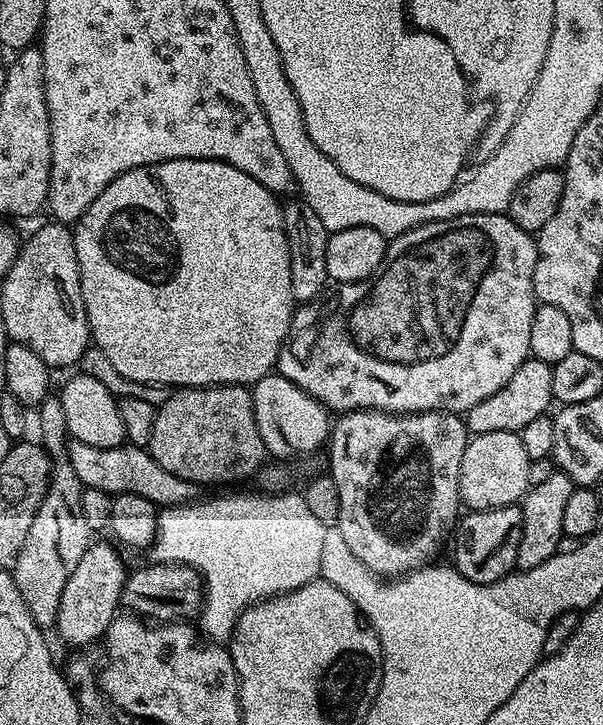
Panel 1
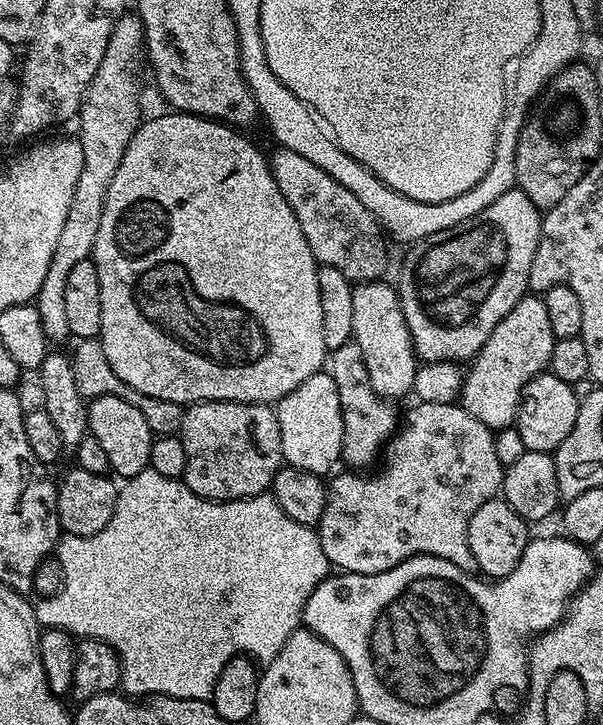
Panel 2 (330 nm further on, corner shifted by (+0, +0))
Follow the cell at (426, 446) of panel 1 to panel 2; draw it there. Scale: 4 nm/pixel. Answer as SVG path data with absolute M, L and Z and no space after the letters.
M356 343L343 344L331 352L326 360L326 371L330 378L334 378L334 386L338 386L338 402L342 402L344 433L340 454L343 463L352 470L371 469L371 464L381 459L388 441L396 434L398 412L396 416L393 405L376 393L374 386L370 386L366 362L362 362L362 350L358 350Z

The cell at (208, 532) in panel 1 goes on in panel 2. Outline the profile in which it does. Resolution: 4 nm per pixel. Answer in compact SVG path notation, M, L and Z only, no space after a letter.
M143 468L138 474L127 477L119 485L116 494L114 514L98 534L89 536L61 535L56 546L55 559L60 559L60 576L64 581L53 596L45 600L35 601L36 623L41 629L57 628L69 632L73 638L85 640L101 640L115 650L120 659L120 682L123 691L129 697L173 696L179 700L211 701L214 682L218 682L218 674L222 674L222 666L241 654L267 666L271 660L286 646L286 638L301 627L304 607L312 595L317 595L320 583L330 575L330 565L326 554L322 554L322 542L315 527L294 522L286 510L278 506L271 496L251 496L245 500L203 500L185 486L183 479L175 480L158 474L153 468Z

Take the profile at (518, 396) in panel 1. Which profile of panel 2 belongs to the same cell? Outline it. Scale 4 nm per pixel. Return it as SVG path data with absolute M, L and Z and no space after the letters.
M525 294L514 310L494 326L494 334L486 338L482 350L467 365L458 397L460 407L490 429L513 427L526 382L548 368L556 342L543 299L536 294Z

